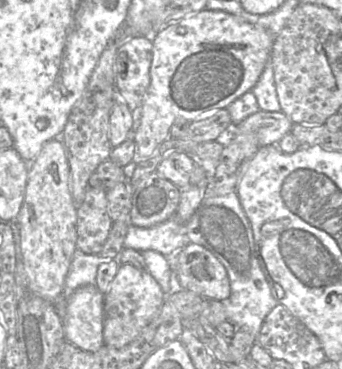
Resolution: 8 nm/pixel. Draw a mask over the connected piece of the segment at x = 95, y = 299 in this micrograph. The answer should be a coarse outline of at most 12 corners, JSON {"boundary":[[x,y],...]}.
{"boundary":[[78,288],[62,320],[65,341],[104,345],[104,294]]}

